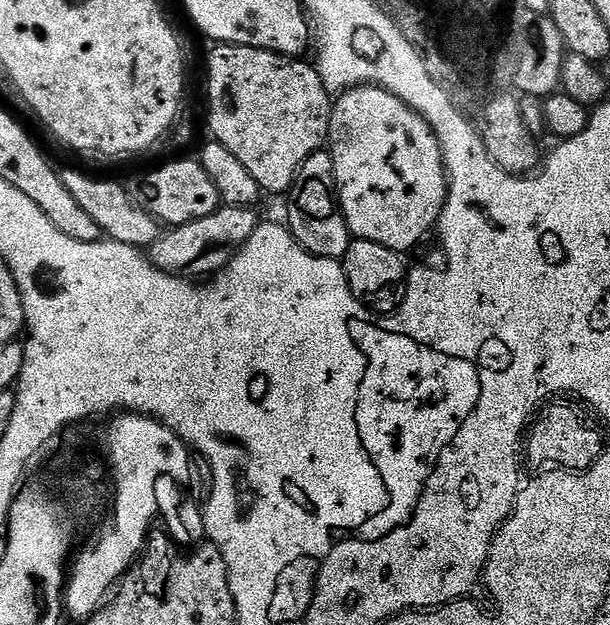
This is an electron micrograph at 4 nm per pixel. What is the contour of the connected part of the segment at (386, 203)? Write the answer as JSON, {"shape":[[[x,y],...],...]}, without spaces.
{"shape":[[[356,86],[352,90],[346,90],[343,94],[335,99],[332,107],[332,119],[328,129],[327,145],[330,147],[330,153],[334,160],[334,172],[336,173],[336,193],[338,195],[338,205],[344,219],[348,225],[349,235],[353,239],[361,238],[362,240],[373,241],[375,244],[385,245],[386,248],[407,252],[412,250],[428,234],[428,229],[435,227],[440,221],[440,214],[444,211],[444,205],[448,199],[448,174],[444,170],[444,157],[440,151],[438,140],[426,124],[426,120],[418,112],[414,112],[398,96],[386,92],[380,86]]]}

